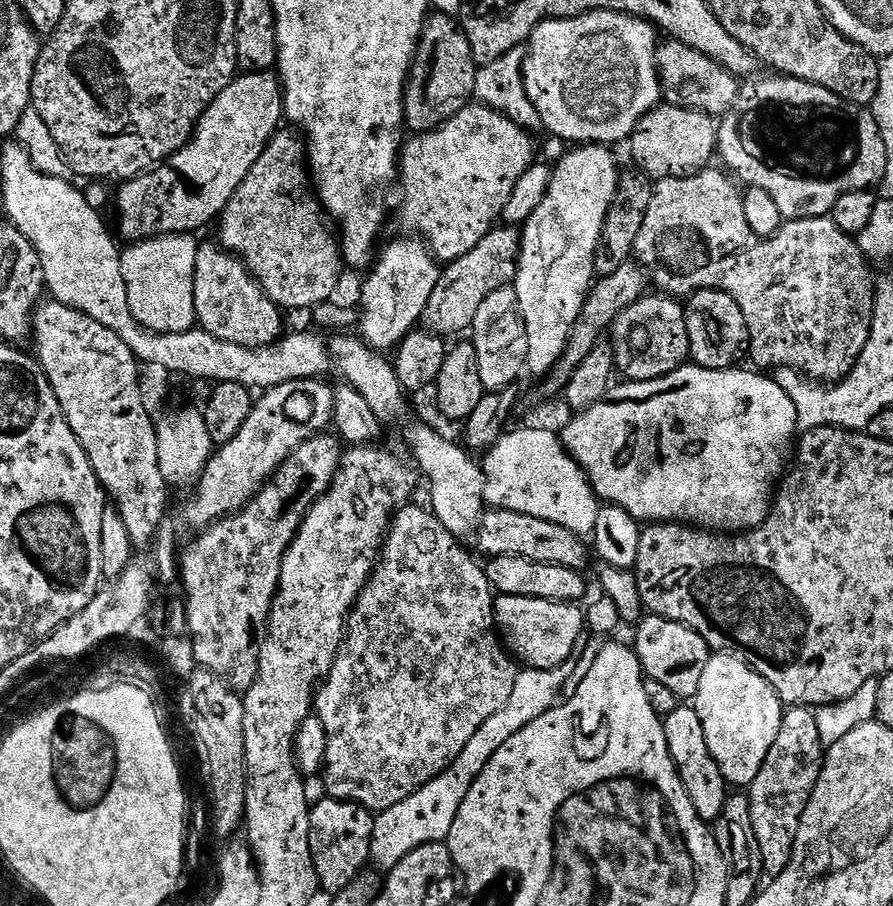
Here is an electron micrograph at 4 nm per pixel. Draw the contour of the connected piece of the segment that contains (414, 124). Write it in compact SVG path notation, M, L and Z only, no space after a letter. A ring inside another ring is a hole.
M433 15L422 33L422 40L436 40L436 52L432 52L432 62L422 64L422 70L428 75L424 80L424 96L420 92L414 93L413 96L411 93L404 101L407 127L416 134L430 132L445 124L454 114L467 108L474 96L478 65L476 59L472 57L472 47L468 40L460 40L460 36L456 36L456 44L440 44L440 23L444 19L443 15ZM452 60L456 60L456 64L464 68L464 72L460 72L460 80L452 80L452 76L444 72L444 68L448 68Z

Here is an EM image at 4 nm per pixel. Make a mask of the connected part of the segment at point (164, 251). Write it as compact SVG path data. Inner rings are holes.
M188 234L154 236L123 249L120 258L130 310L141 326L156 332L184 332L197 327L194 282L198 244L192 240Z

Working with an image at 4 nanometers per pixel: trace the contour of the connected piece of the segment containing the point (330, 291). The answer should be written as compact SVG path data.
M277 131L268 149L254 162L250 174L246 174L218 217L219 247L244 261L277 309L312 310L327 303L357 309L363 303L361 273L342 267L334 232L332 237L331 230L322 221L308 220L312 216L304 205L308 196L296 185L304 176L299 168L302 140L297 136Z

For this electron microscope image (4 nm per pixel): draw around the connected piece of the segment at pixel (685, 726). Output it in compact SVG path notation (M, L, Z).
M695 707L676 708L669 716L663 717L664 733L668 739L668 749L672 755L680 774L680 781L684 783L684 790L692 800L696 808L696 815L705 822L715 822L720 819L720 812L724 809L726 799L726 781L720 774L720 768L714 762L714 758L708 749L708 743L704 737L704 728L700 725L700 719Z

